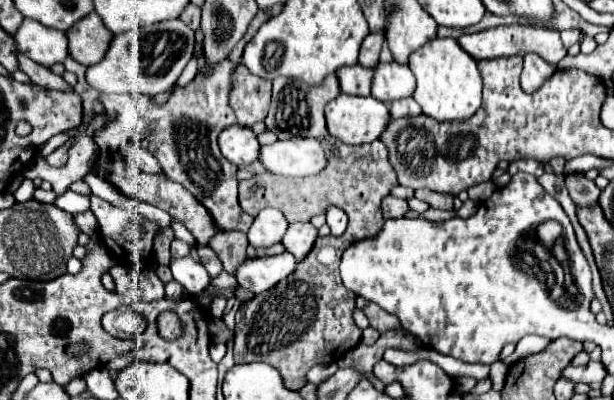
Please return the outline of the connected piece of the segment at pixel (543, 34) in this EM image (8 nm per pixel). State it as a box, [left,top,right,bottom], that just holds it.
[457,25,567,65]

